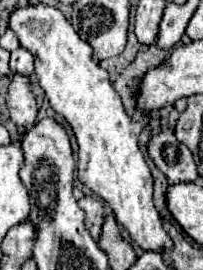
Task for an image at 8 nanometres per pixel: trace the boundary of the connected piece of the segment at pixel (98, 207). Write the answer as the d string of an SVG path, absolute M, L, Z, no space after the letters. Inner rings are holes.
M84 196L78 206L84 210L86 214L86 230L90 232L92 240L96 242L98 236L100 236L100 228L102 228L102 222L104 222L104 210L102 210L102 204L100 200L92 198L92 196Z

